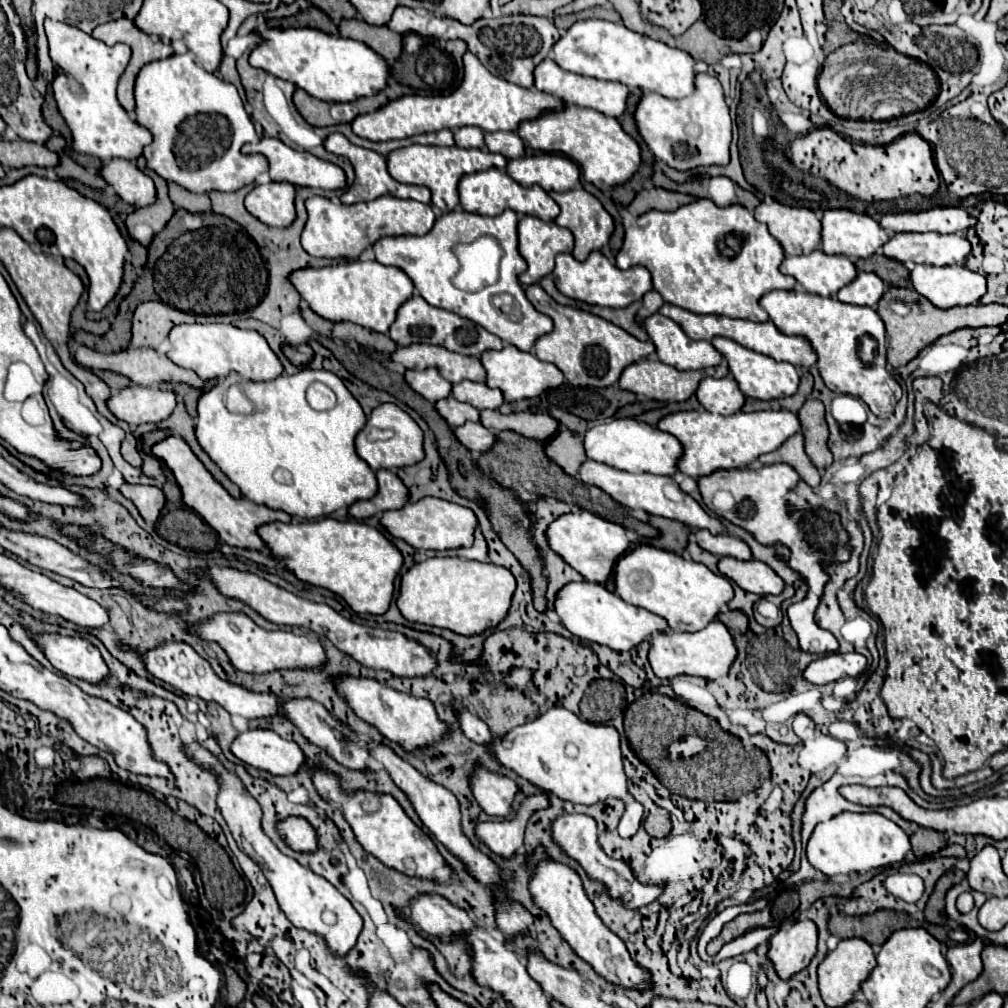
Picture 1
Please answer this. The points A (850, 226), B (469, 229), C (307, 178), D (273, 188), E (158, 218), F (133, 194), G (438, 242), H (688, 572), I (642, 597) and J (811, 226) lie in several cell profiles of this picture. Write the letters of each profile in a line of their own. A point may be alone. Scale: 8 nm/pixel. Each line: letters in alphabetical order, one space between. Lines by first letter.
A
B G
C
D
E
F
H I
J

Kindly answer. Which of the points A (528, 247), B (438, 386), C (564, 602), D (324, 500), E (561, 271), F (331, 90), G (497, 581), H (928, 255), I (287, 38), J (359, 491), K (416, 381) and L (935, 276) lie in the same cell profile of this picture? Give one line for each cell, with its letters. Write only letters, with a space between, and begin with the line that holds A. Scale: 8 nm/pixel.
A
B K
C
D J
E
F I
G
H
L

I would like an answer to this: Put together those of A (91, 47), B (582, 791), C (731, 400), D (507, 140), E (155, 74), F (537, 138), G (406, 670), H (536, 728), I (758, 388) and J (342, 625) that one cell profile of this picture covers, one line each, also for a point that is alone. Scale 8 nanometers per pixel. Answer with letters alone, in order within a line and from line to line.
A
B H
C
D
E
F
G J
I

